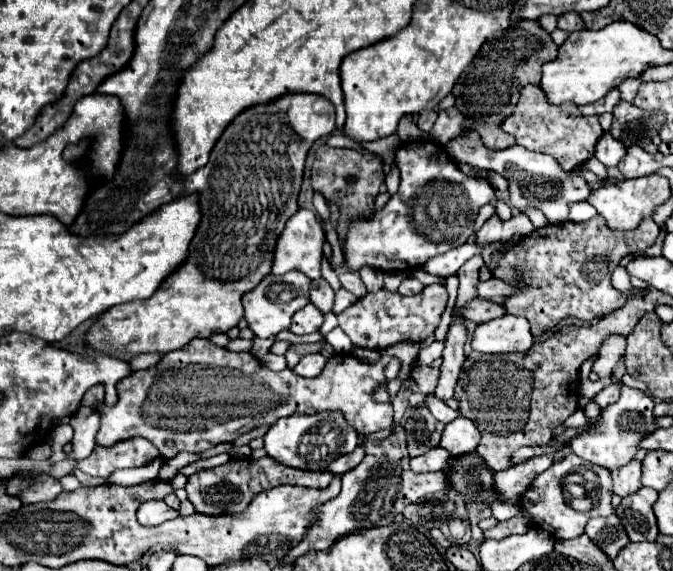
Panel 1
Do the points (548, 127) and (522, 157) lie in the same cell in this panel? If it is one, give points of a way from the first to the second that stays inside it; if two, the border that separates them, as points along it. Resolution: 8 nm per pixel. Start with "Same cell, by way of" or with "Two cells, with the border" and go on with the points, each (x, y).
Two cells, with the border (515, 143), (528, 148), (528, 150), (543, 152), (553, 156), (560, 162), (560, 166), (564, 170), (573, 170), (580, 167)

